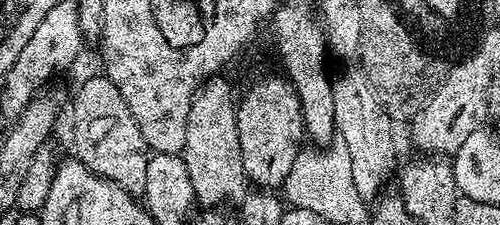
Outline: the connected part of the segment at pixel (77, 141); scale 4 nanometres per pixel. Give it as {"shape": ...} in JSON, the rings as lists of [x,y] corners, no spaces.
{"shape":[[[104,75],[89,77],[78,87],[74,97],[72,94],[71,105],[72,101],[72,156],[95,175],[123,187],[129,193],[144,194],[151,150],[143,139],[143,131],[139,131],[139,123],[135,123],[135,115],[131,115],[131,107],[123,103],[119,87],[115,87],[115,83],[111,83],[111,79]]]}

